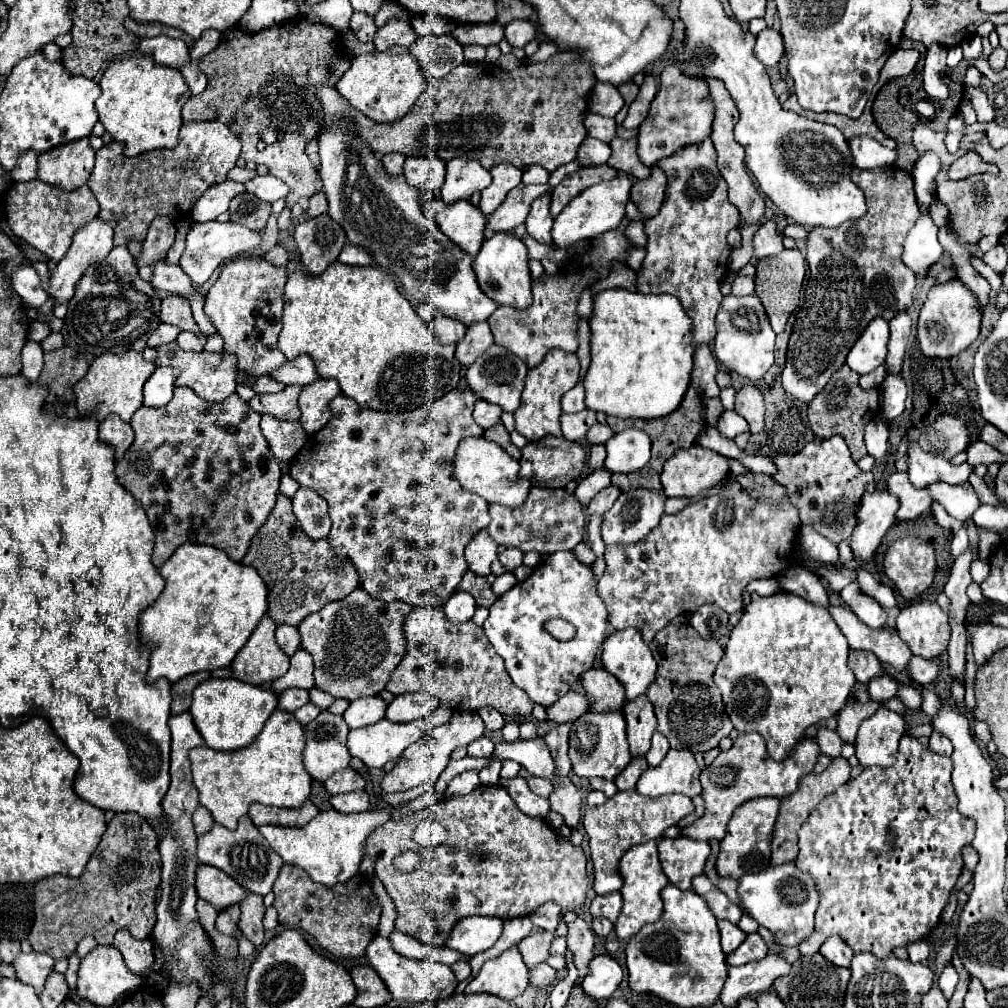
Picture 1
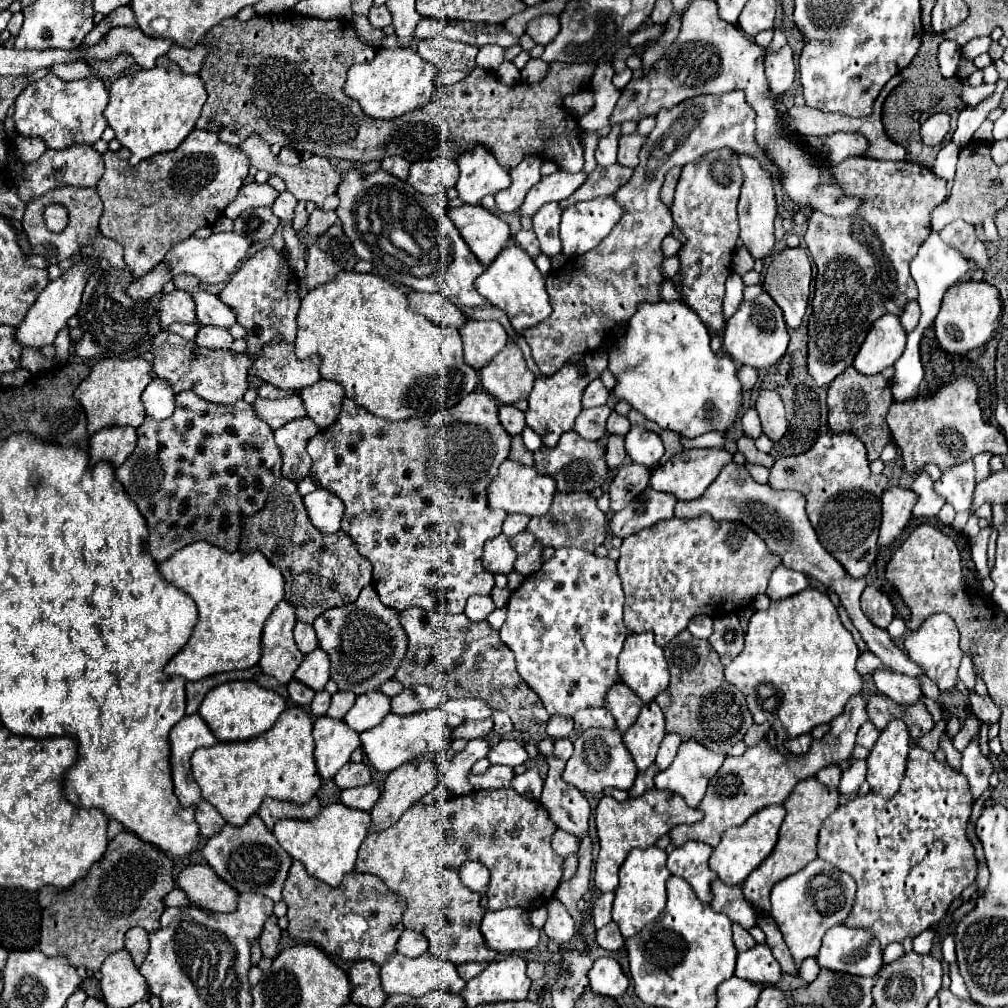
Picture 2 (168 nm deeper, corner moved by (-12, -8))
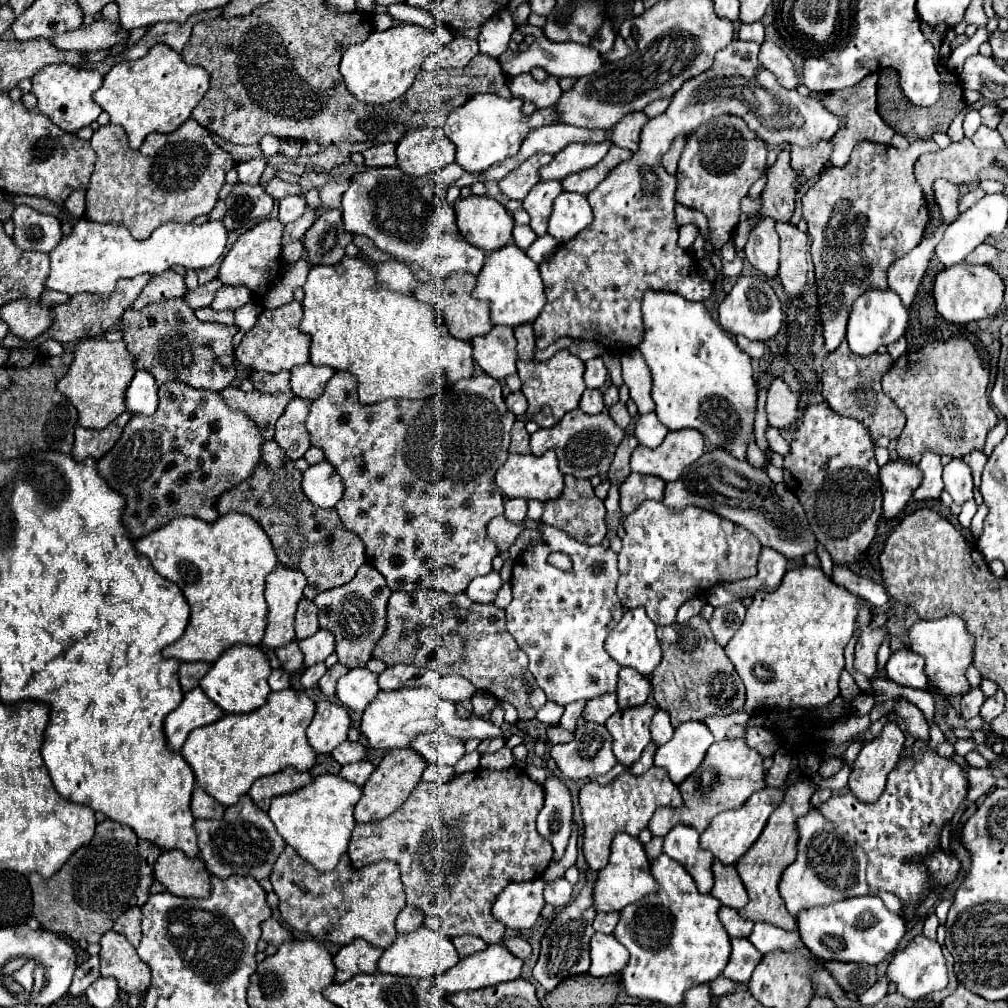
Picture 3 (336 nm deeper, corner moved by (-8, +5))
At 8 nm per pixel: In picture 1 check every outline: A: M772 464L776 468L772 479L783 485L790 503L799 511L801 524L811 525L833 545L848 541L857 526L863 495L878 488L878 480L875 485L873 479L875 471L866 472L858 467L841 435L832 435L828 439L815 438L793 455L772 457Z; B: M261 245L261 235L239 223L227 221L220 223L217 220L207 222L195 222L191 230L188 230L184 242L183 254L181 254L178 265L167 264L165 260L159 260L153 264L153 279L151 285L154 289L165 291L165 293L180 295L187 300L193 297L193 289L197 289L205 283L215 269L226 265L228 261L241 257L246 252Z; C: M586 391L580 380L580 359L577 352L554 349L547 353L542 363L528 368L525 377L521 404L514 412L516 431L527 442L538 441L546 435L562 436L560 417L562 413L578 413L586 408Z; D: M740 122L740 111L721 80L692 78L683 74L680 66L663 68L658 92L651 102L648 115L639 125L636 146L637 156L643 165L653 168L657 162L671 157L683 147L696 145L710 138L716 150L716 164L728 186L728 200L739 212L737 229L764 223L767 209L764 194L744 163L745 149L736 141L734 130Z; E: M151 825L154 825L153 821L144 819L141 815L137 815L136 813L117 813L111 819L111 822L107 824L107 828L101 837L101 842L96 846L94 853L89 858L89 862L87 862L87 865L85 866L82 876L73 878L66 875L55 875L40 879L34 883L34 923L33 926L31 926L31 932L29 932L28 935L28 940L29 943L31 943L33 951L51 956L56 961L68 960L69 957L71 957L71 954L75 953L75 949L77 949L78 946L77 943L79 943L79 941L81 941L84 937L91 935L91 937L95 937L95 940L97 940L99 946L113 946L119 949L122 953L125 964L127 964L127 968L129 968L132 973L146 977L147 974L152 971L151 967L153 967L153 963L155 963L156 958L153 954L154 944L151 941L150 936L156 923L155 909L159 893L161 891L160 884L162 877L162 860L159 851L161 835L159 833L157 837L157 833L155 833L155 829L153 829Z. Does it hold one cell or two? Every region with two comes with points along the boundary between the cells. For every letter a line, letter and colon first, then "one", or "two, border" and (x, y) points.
A: one
B: two, border (178, 263), (180, 268), (190, 278), (193, 288)
C: two, border (580, 380), (560, 398), (562, 412)
D: two, border (705, 80), (714, 113), (710, 137)
E: two, border (149, 938), (136, 938), (123, 928), (113, 935), (112, 945)

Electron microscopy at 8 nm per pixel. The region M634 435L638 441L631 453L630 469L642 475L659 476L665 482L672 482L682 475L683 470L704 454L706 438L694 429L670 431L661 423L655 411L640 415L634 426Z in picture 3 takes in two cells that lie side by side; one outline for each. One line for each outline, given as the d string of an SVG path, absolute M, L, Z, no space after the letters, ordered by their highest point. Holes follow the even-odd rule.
M655 411L640 415L634 426L634 435L638 444L647 448L658 448L670 430L661 423Z
M681 429L670 431L666 434L663 443L658 448L647 448L642 444L636 445L635 450L631 453L630 469L642 475L659 476L659 479L665 482L672 482L682 475L683 470L690 467L691 464L704 454L704 444L706 438L700 435L694 429Z

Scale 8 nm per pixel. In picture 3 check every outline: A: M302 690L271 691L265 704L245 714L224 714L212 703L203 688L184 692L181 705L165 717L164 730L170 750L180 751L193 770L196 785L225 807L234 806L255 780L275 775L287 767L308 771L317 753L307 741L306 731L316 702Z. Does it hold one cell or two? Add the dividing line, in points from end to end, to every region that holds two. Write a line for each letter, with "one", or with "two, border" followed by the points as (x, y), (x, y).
A: two, border (224, 714), (207, 725), (195, 727), (184, 739), (180, 751)

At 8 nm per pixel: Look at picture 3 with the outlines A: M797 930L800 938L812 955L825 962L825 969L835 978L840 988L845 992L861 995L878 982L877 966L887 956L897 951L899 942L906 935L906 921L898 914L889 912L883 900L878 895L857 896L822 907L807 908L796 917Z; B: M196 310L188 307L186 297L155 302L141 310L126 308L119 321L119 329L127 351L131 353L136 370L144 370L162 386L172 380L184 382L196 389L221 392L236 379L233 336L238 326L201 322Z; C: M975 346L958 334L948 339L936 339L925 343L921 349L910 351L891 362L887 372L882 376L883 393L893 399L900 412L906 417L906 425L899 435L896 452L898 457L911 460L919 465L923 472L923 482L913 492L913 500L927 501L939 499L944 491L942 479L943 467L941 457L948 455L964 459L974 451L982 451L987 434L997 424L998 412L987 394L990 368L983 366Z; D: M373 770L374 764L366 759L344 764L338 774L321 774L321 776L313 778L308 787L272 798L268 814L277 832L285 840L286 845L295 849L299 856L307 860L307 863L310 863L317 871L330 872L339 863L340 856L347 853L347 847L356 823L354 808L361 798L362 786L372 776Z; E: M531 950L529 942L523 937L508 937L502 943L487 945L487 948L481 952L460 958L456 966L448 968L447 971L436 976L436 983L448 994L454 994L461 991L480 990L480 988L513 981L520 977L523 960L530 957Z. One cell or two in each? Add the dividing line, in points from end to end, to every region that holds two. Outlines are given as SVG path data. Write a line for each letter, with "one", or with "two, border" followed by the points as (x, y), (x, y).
A: two, border (825, 962), (830, 960), (855, 961), (875, 965)
B: one
C: two, border (941, 456), (936, 451), (926, 450), (918, 463)
D: two, border (338, 774), (350, 781), (361, 787)
E: two, border (502, 942), (505, 947), (522, 960)

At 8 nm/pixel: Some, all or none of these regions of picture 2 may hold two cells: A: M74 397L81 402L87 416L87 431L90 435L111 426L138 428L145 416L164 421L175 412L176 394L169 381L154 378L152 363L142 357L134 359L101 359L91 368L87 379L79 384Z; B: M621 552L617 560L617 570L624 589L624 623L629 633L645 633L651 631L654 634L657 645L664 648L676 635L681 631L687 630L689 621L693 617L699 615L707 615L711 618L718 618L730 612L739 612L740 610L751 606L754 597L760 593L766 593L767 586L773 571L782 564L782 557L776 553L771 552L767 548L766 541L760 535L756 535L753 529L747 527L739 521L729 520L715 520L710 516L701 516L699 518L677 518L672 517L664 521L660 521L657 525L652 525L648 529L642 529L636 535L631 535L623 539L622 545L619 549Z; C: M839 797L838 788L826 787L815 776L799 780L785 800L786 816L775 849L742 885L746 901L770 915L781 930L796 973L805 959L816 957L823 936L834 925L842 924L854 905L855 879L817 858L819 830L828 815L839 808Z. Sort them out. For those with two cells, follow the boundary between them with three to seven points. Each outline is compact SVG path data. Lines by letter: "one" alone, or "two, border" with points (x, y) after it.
A: two, border (153, 377), (143, 389), (141, 396), (146, 415)
B: one
C: two, border (816, 858), (797, 872), (779, 880), (769, 890), (770, 914)

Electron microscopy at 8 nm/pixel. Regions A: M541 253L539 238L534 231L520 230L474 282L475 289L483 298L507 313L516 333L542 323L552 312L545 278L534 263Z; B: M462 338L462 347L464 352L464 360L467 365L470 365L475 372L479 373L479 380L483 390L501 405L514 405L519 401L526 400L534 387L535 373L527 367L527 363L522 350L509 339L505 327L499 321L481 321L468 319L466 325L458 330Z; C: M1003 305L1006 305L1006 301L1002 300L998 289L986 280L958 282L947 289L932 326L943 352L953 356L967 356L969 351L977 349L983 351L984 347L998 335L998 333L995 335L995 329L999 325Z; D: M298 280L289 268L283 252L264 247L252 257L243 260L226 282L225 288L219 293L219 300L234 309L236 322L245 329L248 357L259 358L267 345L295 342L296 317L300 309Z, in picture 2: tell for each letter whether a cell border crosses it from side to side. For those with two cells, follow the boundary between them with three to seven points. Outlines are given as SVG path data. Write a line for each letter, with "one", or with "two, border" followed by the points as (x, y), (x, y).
A: two, border (512, 240), (523, 249), (533, 260)
B: two, border (510, 339), (494, 356), (479, 373)
C: one
D: one

